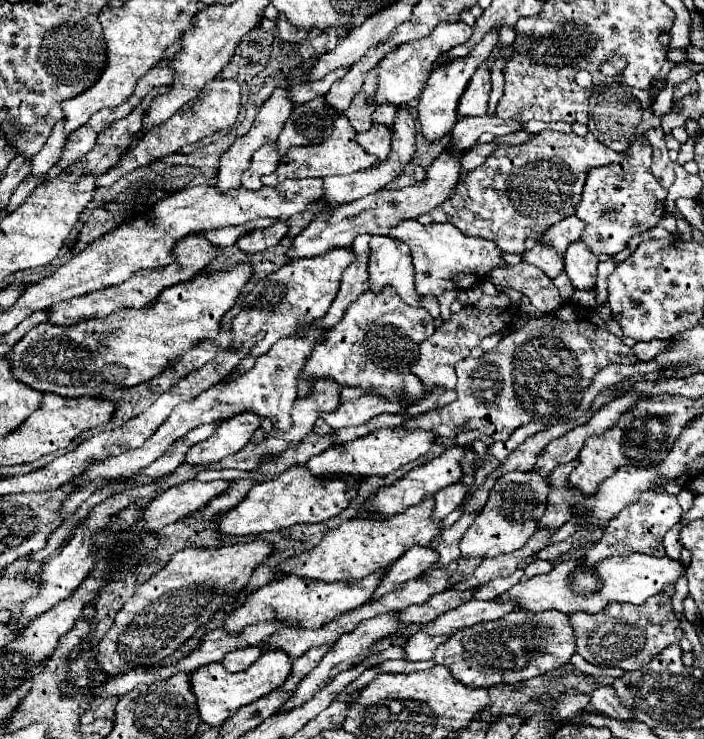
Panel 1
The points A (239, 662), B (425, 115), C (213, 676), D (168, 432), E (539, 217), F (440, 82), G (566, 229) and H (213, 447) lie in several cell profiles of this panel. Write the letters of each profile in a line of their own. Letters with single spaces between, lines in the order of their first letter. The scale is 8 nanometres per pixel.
A
B F
C
D
E
G
H

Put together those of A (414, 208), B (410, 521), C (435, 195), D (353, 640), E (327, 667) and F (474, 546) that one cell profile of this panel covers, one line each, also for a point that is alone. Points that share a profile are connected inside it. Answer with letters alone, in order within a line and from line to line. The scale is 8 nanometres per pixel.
A C
B
D E
F

